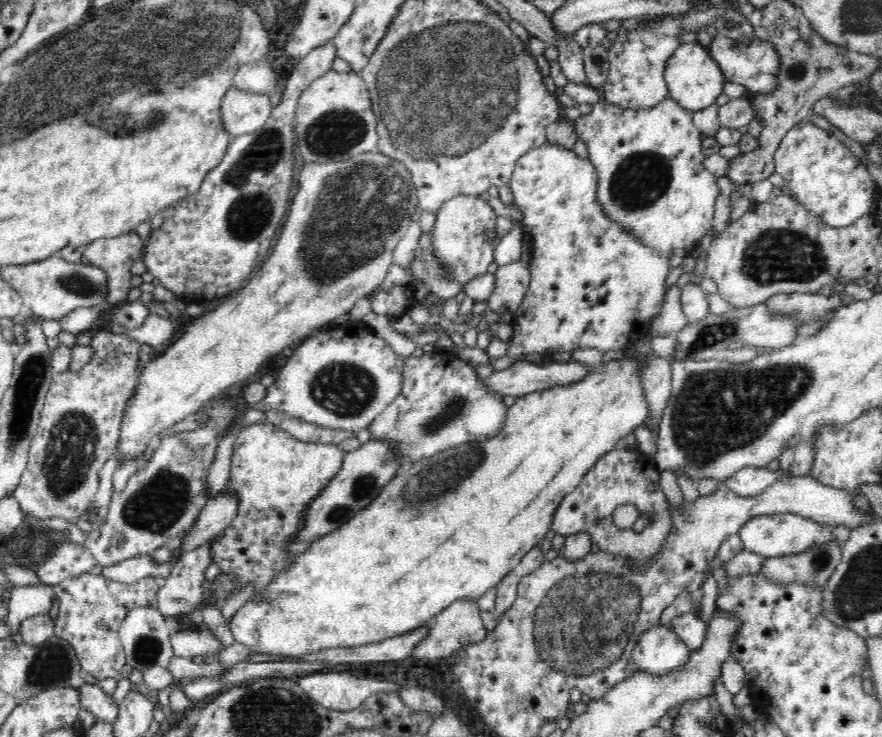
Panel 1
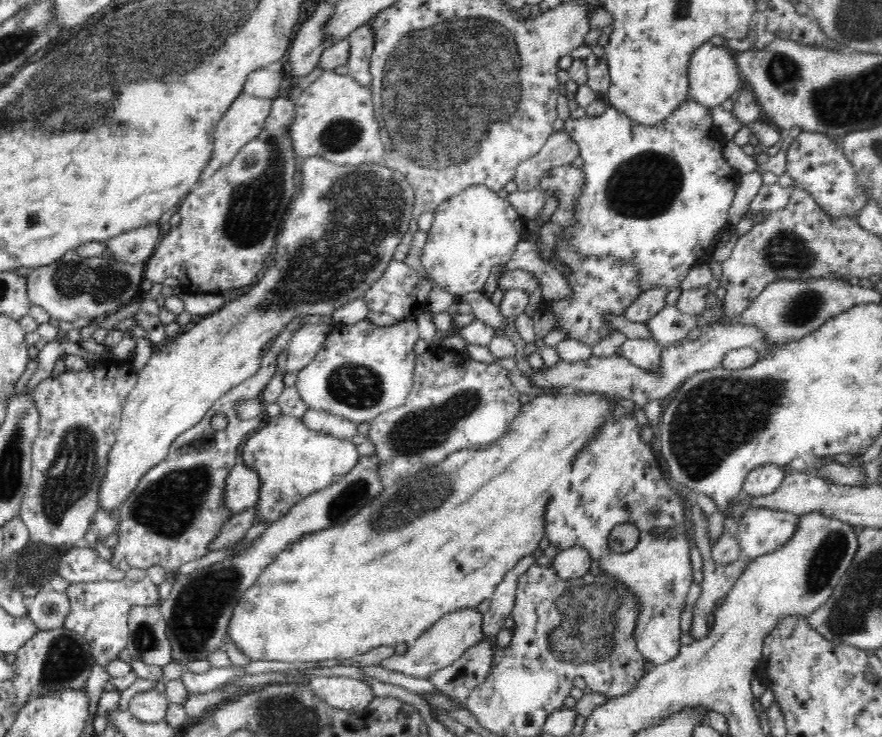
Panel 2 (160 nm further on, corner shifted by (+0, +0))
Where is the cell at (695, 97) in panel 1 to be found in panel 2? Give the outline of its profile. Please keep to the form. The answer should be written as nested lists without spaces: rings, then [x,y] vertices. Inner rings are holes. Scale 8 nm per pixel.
[[[709,43],[700,46],[692,54],[686,70],[687,94],[690,94],[690,100],[712,110],[721,106],[734,92],[739,92],[741,83],[734,57],[726,46],[713,46]]]

